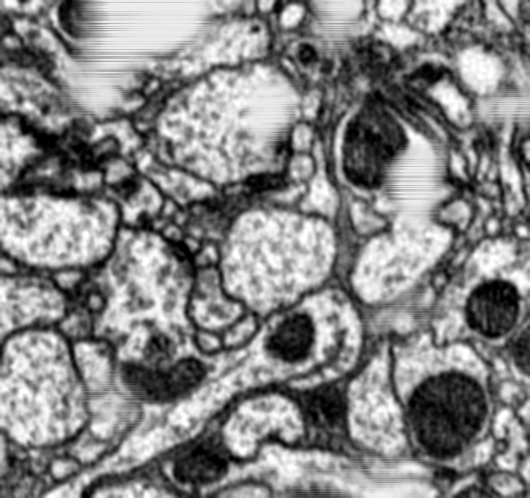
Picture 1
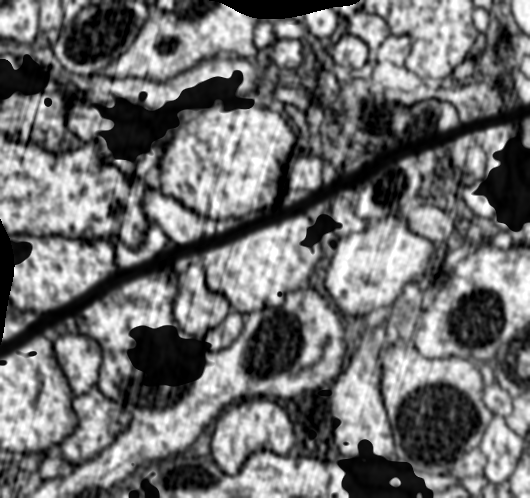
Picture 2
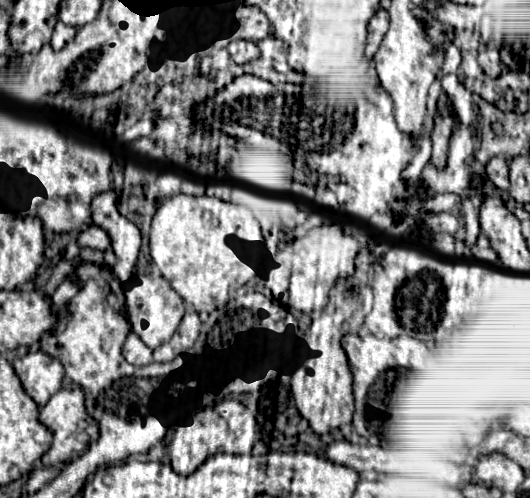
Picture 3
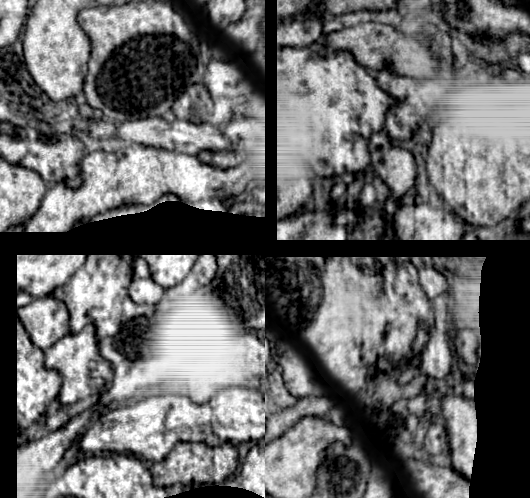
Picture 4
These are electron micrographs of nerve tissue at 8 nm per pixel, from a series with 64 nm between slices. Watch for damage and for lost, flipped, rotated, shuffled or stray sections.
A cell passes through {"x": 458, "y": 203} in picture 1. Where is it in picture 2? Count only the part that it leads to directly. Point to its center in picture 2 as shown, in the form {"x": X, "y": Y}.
{"x": 430, "y": 222}

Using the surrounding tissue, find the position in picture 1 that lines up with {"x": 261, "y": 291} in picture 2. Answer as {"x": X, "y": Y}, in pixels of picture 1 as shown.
{"x": 278, "y": 290}

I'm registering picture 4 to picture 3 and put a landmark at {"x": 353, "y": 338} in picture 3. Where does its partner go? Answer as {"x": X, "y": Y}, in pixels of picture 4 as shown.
{"x": 90, "y": 9}

